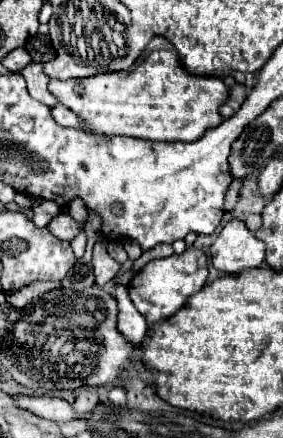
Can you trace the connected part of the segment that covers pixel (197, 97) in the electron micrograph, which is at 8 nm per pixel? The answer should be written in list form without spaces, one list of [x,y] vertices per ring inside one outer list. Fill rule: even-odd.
[[[154,38],[140,62],[134,64],[132,72],[112,72],[112,74],[98,74],[92,78],[82,80],[52,80],[50,82],[52,96],[58,98],[66,108],[70,108],[84,124],[84,128],[92,134],[102,136],[132,136],[132,138],[146,138],[146,140],[160,140],[160,142],[194,142],[204,132],[222,122],[218,116],[218,108],[228,100],[228,88],[216,76],[192,76],[188,74],[180,62],[174,46],[168,40]]]

